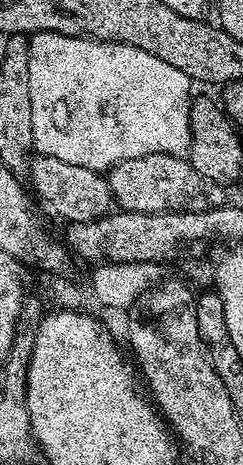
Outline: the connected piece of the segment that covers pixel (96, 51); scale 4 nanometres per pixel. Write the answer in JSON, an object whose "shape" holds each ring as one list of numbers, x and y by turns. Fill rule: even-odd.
{"shape":[[41,31,30,38,30,59,28,60,28,92,32,96,32,136,34,149,41,155,56,160,65,160,67,164,80,164,80,168,88,168,99,172,109,171,111,166,124,160,132,160,136,156,149,154,189,155,190,152,190,99,192,97,192,80,180,68,172,68,172,64,164,64,160,56,152,56,140,48,130,46,126,42,103,42,101,38,73,38,67,34]]}

